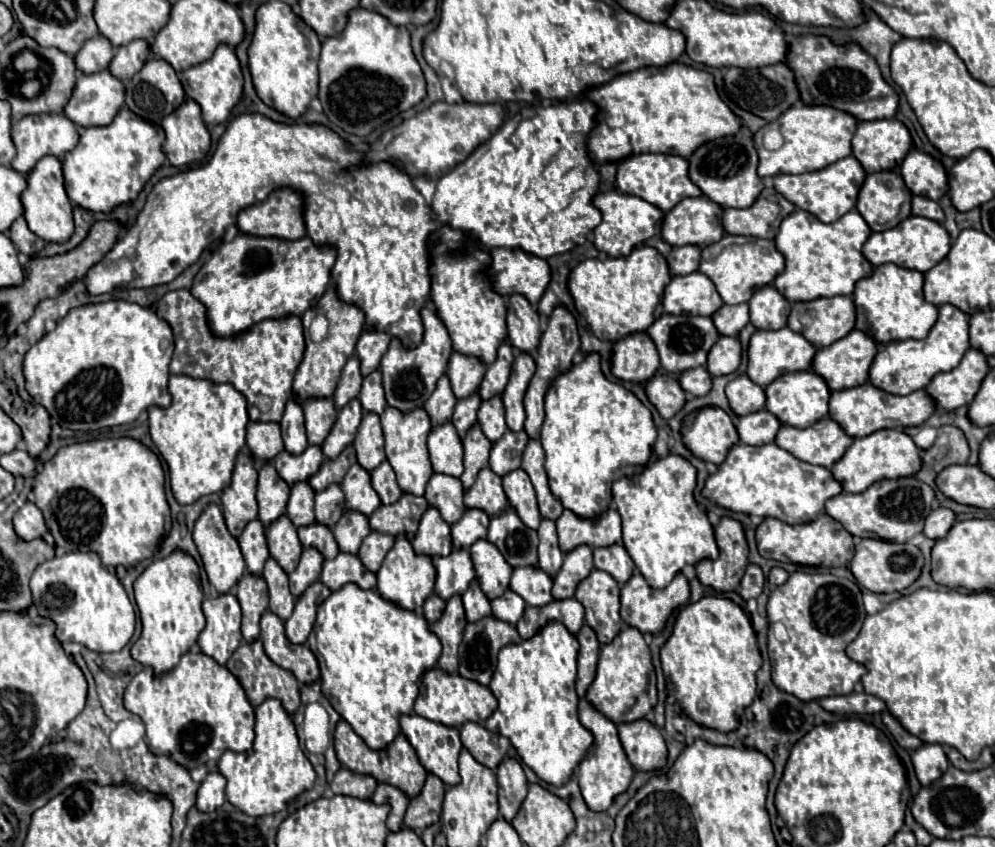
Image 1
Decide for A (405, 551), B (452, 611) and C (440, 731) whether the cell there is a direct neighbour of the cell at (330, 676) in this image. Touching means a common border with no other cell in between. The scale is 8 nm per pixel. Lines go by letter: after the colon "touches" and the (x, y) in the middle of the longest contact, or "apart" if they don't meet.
A: touches (397, 604)
B: touches (439, 641)
C: touches (399, 720)

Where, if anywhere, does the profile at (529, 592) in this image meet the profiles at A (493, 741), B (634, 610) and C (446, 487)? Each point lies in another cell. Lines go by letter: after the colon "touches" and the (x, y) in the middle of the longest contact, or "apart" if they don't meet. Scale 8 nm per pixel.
A: apart
B: apart
C: apart

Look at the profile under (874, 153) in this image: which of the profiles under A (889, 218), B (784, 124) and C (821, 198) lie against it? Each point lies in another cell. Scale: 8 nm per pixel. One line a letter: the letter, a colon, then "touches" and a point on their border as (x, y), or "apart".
A: touches (882, 170)
B: touches (852, 137)
C: touches (859, 163)

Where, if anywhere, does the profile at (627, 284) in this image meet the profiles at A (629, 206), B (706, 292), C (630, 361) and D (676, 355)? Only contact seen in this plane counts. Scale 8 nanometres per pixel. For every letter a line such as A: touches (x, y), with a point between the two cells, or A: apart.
A: touches (623, 255)
B: touches (663, 292)
C: touches (629, 333)
D: touches (653, 321)

